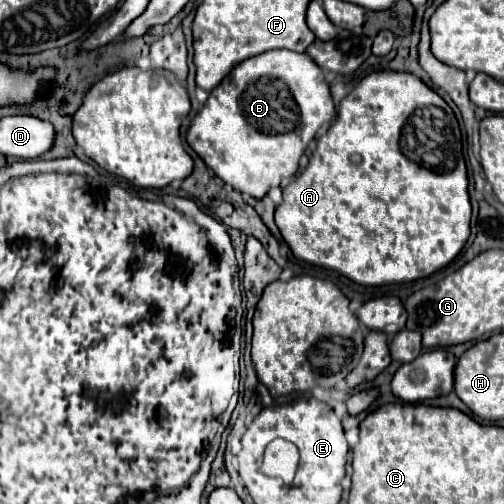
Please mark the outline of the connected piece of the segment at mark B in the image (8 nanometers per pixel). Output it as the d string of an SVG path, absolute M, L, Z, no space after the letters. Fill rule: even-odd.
M287 49L265 51L235 65L231 73L211 91L207 103L187 129L187 143L223 183L231 185L239 193L263 199L271 187L279 187L281 181L291 179L297 173L299 159L303 157L309 141L325 121L333 119L333 115L335 105L329 85L323 71L309 55Z

